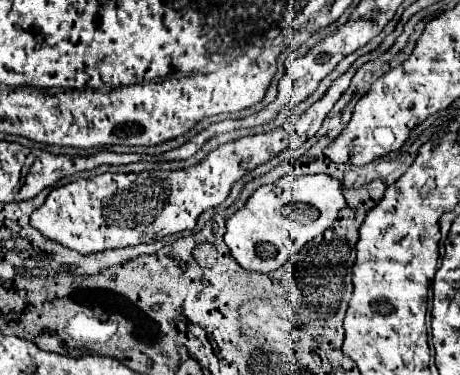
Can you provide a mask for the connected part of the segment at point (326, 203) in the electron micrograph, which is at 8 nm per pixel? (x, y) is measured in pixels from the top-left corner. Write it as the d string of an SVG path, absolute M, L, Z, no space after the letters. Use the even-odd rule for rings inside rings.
M327 175L283 177L277 183L259 187L247 203L227 219L225 243L231 257L247 271L271 273L285 265L307 241L323 233L345 207L339 179Z

